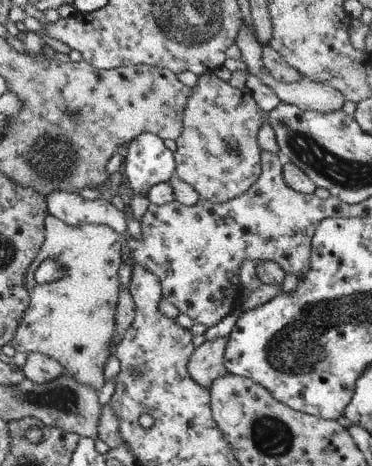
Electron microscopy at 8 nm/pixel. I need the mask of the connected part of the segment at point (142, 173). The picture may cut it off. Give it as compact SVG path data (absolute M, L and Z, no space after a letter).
M142 133L124 147L123 175L134 195L145 197L154 185L167 182L174 174L174 159L162 139Z

